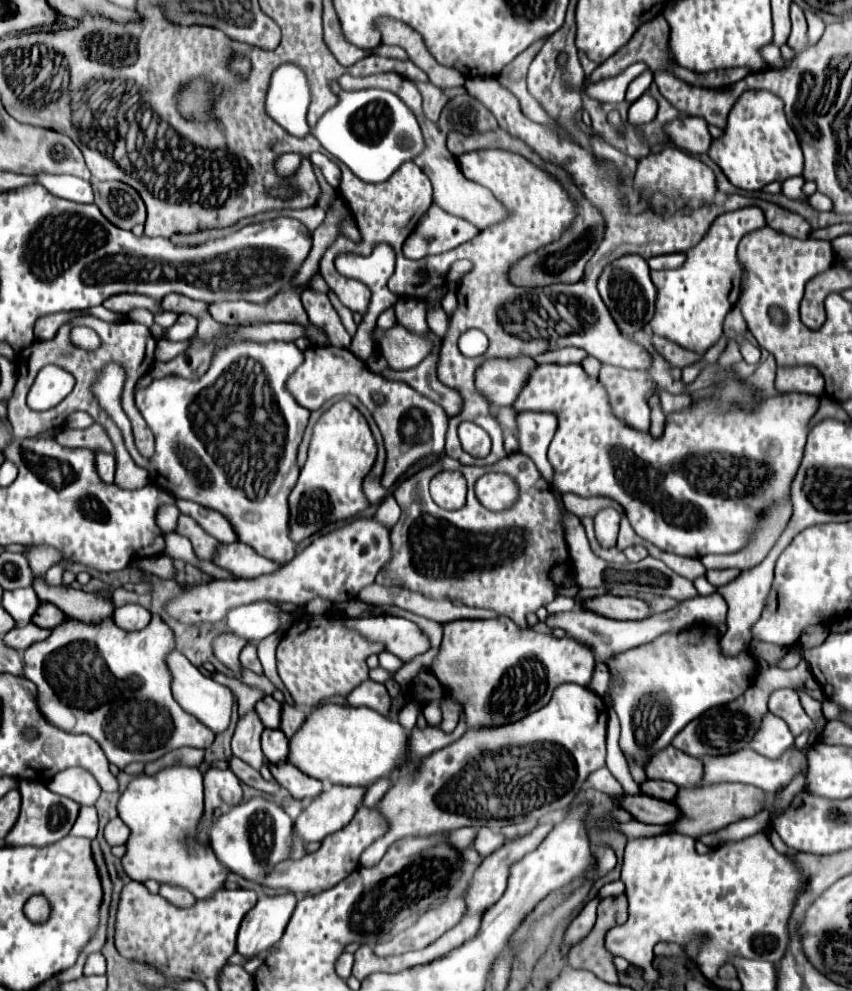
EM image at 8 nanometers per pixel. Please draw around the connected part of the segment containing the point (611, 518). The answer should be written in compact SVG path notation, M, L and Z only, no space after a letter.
M605 507L595 515L595 535L603 547L613 547L617 543L619 531L619 511Z

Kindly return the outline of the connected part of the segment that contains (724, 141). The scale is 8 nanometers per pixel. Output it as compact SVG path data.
M745 91L735 101L735 107L729 111L729 119L727 119L727 127L723 131L723 137L713 139L711 149L709 149L709 157L721 167L725 177L735 187L739 187L743 191L759 191L767 183L773 183L773 181L781 183L789 177L803 173L803 153L799 147L797 135L791 129L791 125L787 123L787 117L783 111L783 101L771 91Z

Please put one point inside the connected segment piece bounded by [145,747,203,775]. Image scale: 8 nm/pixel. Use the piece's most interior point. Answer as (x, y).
(191, 757)

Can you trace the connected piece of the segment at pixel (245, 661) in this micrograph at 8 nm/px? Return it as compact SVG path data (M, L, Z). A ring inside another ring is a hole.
M249 643L243 651L241 651L241 665L245 665L247 669L251 669L253 673L263 673L259 657L257 657L257 647L253 643Z

